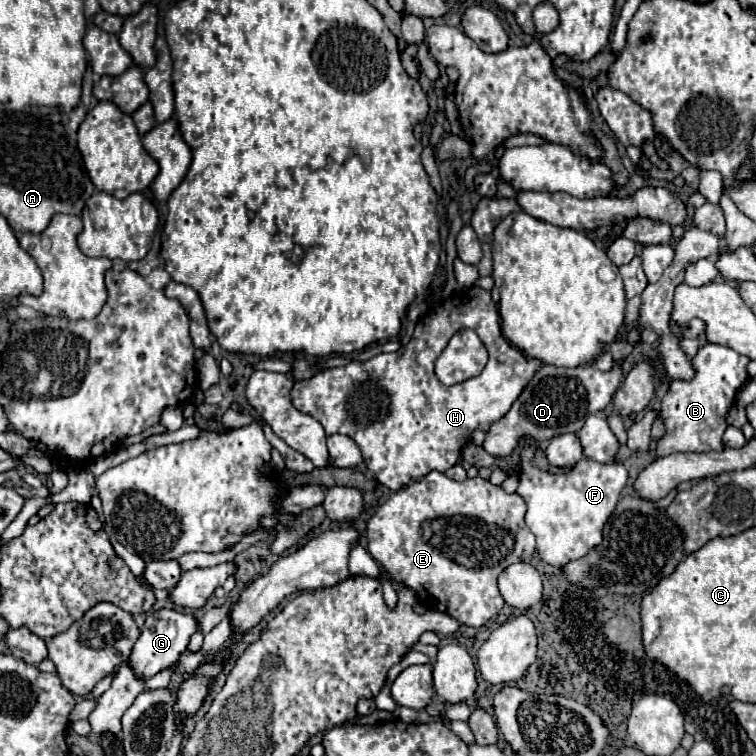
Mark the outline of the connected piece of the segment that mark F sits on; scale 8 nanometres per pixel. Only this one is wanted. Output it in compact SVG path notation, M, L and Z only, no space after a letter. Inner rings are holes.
M526 439L520 455L520 483L516 493L526 501L526 525L536 535L536 551L544 563L560 567L568 561L580 559L592 547L602 543L602 529L612 515L620 491L628 481L628 471L622 463L598 463L582 459L574 465L574 471L566 475L554 475L534 467L536 447Z

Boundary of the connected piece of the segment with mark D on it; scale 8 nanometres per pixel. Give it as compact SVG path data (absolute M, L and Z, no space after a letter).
M626 357L616 361L614 367L606 373L596 369L594 365L578 365L574 369L544 365L534 375L534 379L526 385L526 389L516 399L512 409L490 427L482 447L494 457L506 457L518 445L520 437L544 441L562 433L580 431L588 415L598 413L610 405L614 391L620 387L624 379L624 371L622 371L624 361Z

